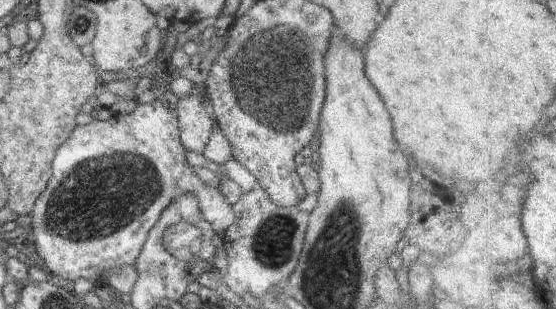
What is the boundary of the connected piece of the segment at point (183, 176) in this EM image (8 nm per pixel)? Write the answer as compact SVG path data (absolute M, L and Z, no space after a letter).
M159 101L152 103L139 103L135 107L133 113L129 115L113 115L107 121L94 120L89 125L76 126L71 136L65 141L58 149L53 159L52 179L49 179L49 184L37 199L35 206L32 210L31 219L33 220L33 236L35 238L35 245L37 246L37 253L45 262L49 272L55 274L61 279L72 284L77 279L86 279L93 283L93 285L104 285L104 274L110 270L120 269L124 266L135 266L136 260L139 258L141 249L147 240L147 233L157 224L161 213L169 206L175 199L179 199L183 195L192 194L198 202L201 214L204 219L211 223L216 234L222 235L227 229L235 222L235 213L233 212L232 205L226 201L221 191L209 183L205 183L195 175L195 171L187 162L185 157L186 150L180 141L180 130L178 127L178 118L175 108L173 106L165 107Z

